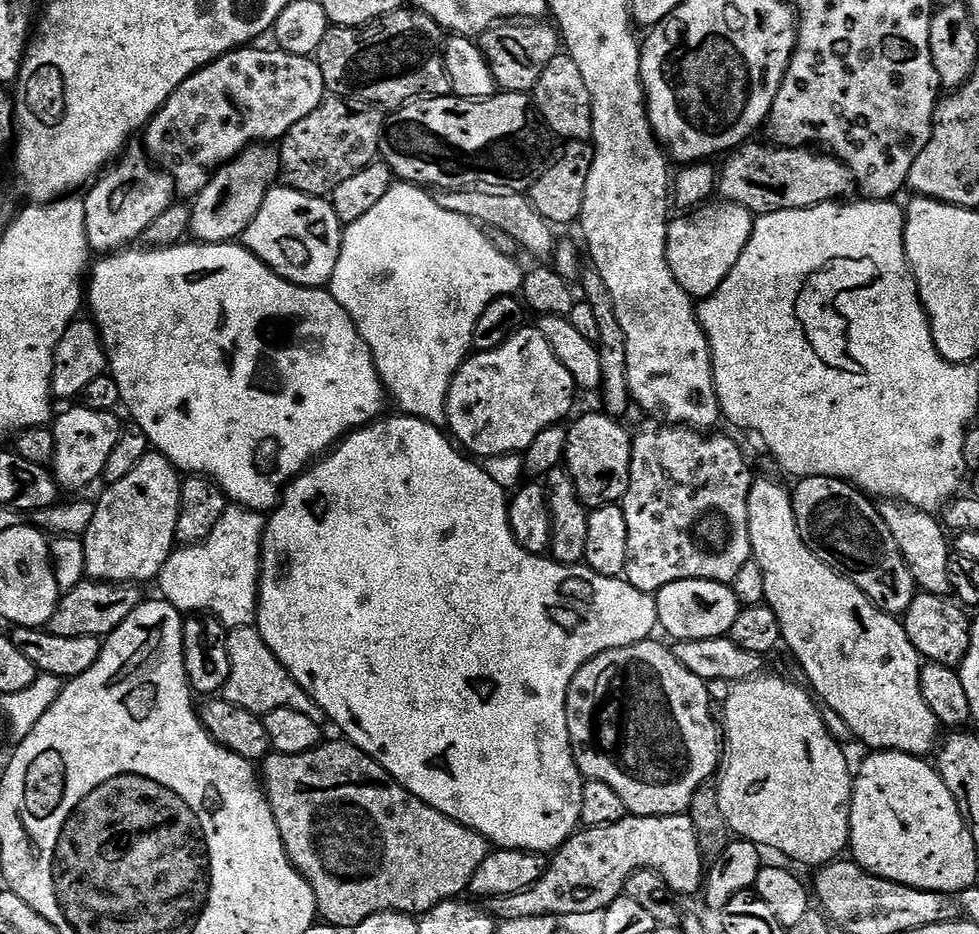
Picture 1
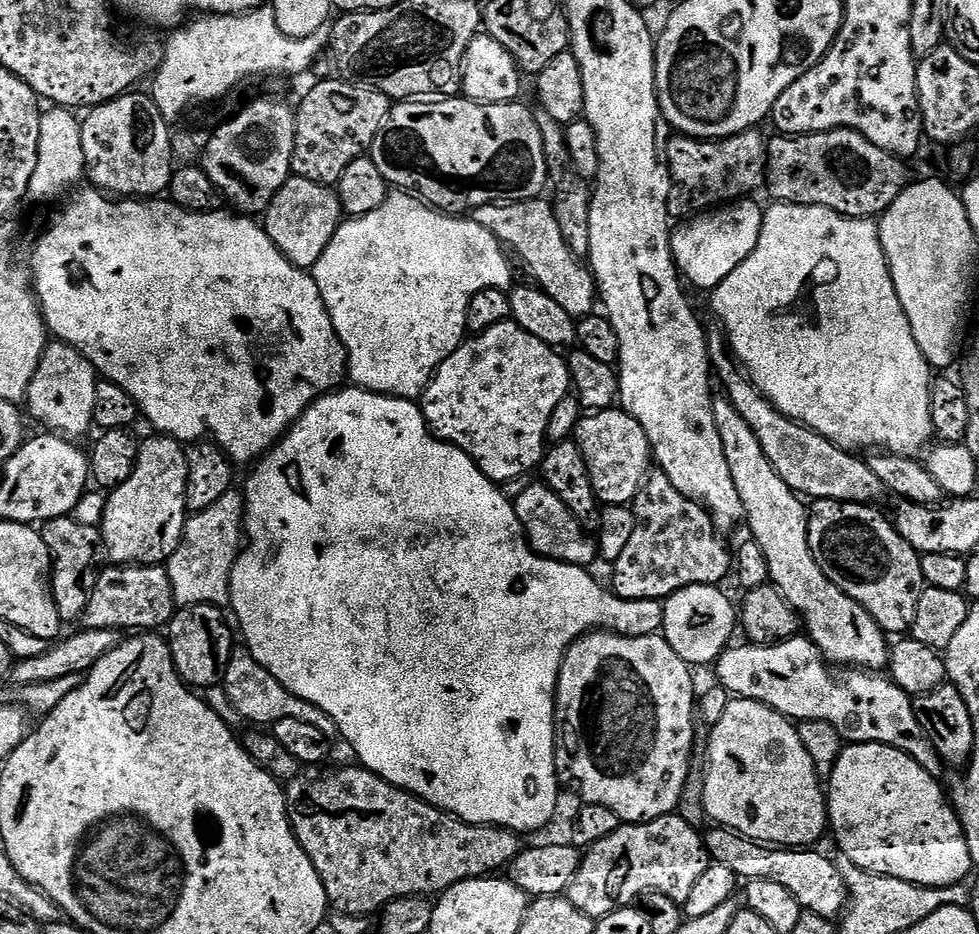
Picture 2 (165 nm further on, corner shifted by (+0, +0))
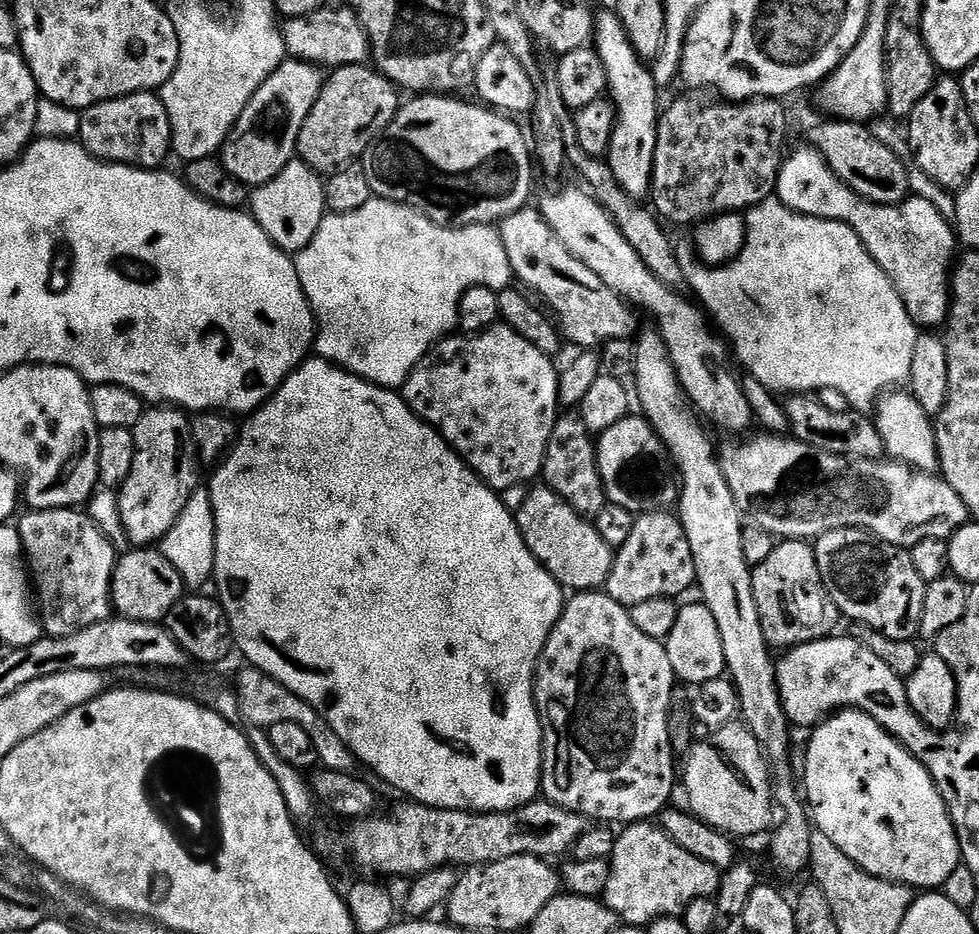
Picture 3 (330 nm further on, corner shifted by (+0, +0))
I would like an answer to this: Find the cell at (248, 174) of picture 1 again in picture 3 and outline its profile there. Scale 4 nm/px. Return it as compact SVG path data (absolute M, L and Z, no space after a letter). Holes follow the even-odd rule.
M285 59L284 64L258 86L254 98L250 98L246 110L242 110L238 122L230 130L222 149L226 170L249 186L265 184L277 176L296 156L302 122L306 122L306 114L314 110L325 79L325 73L317 65Z

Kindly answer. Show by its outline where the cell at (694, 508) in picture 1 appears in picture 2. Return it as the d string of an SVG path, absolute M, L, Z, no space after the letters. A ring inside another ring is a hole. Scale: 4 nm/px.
M659 470L644 482L634 501L636 525L630 546L614 562L610 587L624 600L658 600L695 584L719 585L734 568L734 556L728 552L716 521L700 504L688 500Z

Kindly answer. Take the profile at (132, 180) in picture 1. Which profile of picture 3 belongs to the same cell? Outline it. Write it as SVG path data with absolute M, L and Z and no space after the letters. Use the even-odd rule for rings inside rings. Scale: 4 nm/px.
M131 92L129 96L119 96L116 100L103 100L101 104L83 109L78 140L91 156L96 156L102 161L159 169L163 165L160 163L172 152L172 127L166 114L166 106L156 92Z

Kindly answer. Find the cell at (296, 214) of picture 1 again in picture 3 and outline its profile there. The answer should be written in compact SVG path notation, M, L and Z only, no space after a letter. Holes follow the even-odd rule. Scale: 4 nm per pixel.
M293 158L277 176L270 178L270 182L259 185L251 193L250 214L283 252L301 252L306 246L310 246L314 234L318 234L318 226L324 221L324 185L325 181L320 173L306 166L303 160Z

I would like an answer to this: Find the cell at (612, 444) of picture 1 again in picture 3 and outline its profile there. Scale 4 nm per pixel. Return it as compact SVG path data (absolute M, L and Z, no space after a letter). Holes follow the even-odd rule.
M629 414L622 422L614 422L610 430L599 433L596 457L609 504L626 506L637 514L672 510L679 505L682 485L676 463L643 415Z

